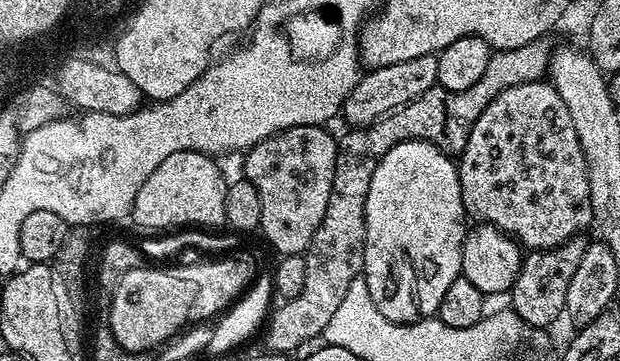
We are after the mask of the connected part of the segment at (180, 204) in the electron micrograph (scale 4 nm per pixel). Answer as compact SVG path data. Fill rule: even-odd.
M201 151L171 153L167 161L143 181L135 205L131 223L137 227L150 227L150 232L165 233L170 229L217 229L225 223L225 189L227 178L217 168L216 158Z

